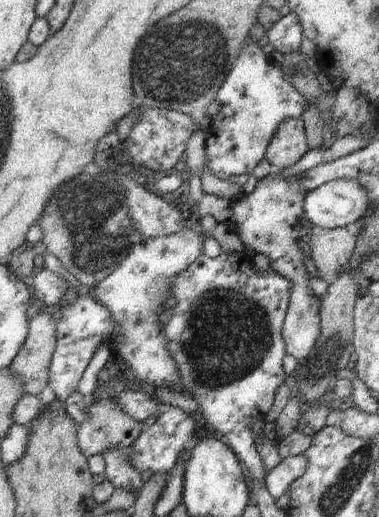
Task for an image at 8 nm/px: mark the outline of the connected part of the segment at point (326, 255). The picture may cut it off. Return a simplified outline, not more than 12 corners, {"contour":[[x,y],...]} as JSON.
{"contour":[[348,227],[308,230],[309,257],[330,283],[356,246]]}

